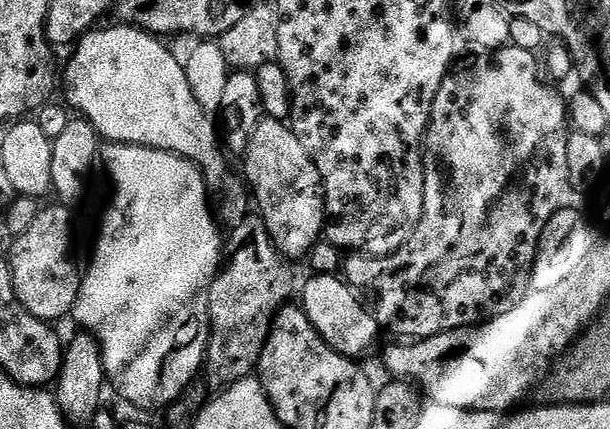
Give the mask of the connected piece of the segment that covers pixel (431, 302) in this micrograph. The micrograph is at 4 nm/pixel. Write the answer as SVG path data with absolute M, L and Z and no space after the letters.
M502 46L500 50L480 53L480 58L472 62L460 61L447 75L437 92L431 105L431 119L427 125L427 134L423 137L421 153L423 156L423 179L425 192L423 193L423 215L417 228L407 238L407 242L397 252L388 258L374 258L371 254L351 252L346 255L347 263L341 271L342 277L348 286L364 295L372 294L375 299L369 302L370 309L375 315L377 324L384 331L392 330L399 340L418 340L432 338L441 332L460 330L466 326L477 326L487 322L490 318L501 316L509 312L509 308L517 308L521 300L531 290L531 273L535 267L535 257L541 244L541 236L545 232L545 224L564 205L563 197L571 186L569 176L569 106L557 91L546 86L539 79L541 62L535 59L536 55L525 48L516 46Z

